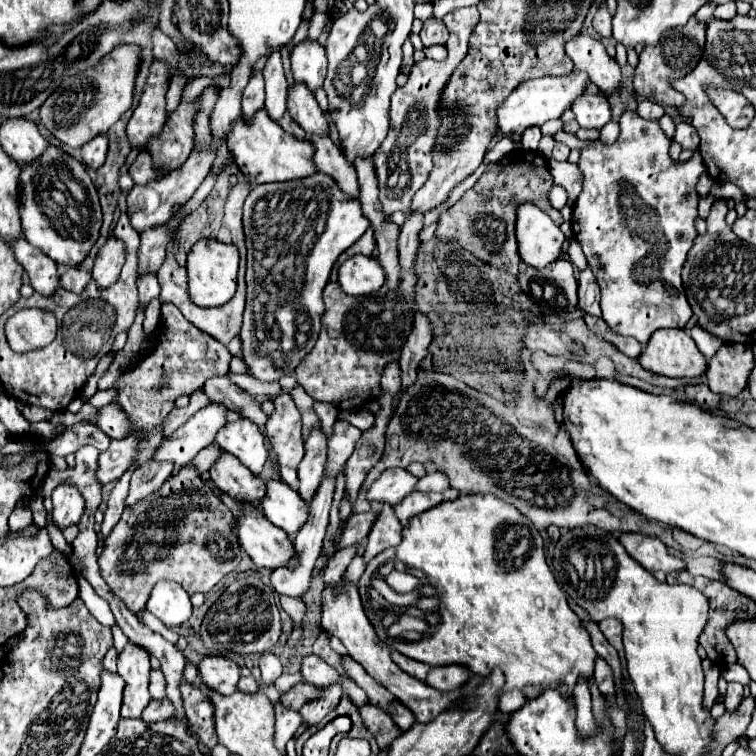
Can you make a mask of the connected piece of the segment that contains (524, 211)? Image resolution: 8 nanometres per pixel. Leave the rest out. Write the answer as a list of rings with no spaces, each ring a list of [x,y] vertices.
[[[523,204],[517,210],[517,242],[521,260],[531,268],[543,270],[561,256],[565,236],[543,210]]]

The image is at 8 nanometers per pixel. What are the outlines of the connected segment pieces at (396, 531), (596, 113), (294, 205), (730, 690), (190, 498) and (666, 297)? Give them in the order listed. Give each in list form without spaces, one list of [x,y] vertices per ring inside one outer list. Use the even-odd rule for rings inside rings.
[[[385,506],[377,514],[377,522],[373,522],[373,530],[369,530],[369,538],[365,542],[365,560],[369,562],[373,556],[383,552],[385,548],[397,546],[401,542],[401,522],[391,506]]]
[[[585,92],[573,102],[571,110],[581,128],[603,128],[611,120],[611,108],[605,96]]]
[[[315,172],[309,178],[255,186],[245,200],[243,228],[247,238],[247,306],[241,328],[243,360],[255,378],[263,382],[277,382],[283,374],[293,372],[299,360],[303,360],[315,346],[323,314],[321,292],[329,280],[331,268],[339,254],[357,242],[371,226],[369,218],[365,218],[361,210],[359,198],[349,198],[343,190],[339,190],[333,178],[323,172]],[[279,354],[285,358],[283,364],[275,364]]]
[[[729,682],[727,684],[727,694],[725,694],[725,706],[727,710],[735,710],[739,706],[739,702],[743,700],[743,686],[737,682]]]
[[[183,468],[177,474],[169,476],[169,480],[161,486],[161,494],[155,492],[135,506],[125,508],[121,520],[105,538],[105,546],[99,556],[101,576],[131,612],[139,612],[145,606],[149,600],[149,590],[153,590],[159,580],[175,580],[189,594],[205,594],[241,562],[241,546],[231,530],[231,524],[231,508],[219,498],[217,488],[207,486],[193,468]]]
[[[635,110],[621,112],[619,128],[619,138],[613,144],[591,140],[581,148],[577,166],[583,172],[583,190],[573,206],[571,226],[601,286],[601,310],[605,322],[617,334],[633,336],[645,346],[655,330],[685,328],[693,316],[681,282],[681,270],[687,252],[697,238],[695,220],[699,194],[695,186],[705,172],[705,162],[701,162],[699,150],[695,150],[687,162],[673,160],[669,156],[671,138],[661,130],[659,120],[641,118]]]

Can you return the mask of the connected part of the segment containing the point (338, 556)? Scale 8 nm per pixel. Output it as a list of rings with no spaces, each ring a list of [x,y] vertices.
[[[347,546],[347,548],[341,548],[341,550],[335,552],[335,556],[329,560],[325,574],[323,574],[325,584],[335,584],[343,576],[343,572],[347,570],[349,562],[355,556],[355,550],[357,550],[357,546]]]

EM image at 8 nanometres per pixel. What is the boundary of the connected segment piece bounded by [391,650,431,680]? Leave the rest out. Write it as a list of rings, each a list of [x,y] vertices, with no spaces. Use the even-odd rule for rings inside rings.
[[[397,650],[391,652],[391,658],[393,658],[393,662],[395,662],[401,670],[405,670],[407,674],[411,674],[411,676],[415,676],[415,678],[419,678],[419,680],[425,680],[427,674],[429,674],[429,670],[431,670],[431,666],[425,666],[425,662],[413,662],[413,658],[405,658],[405,656],[403,656],[401,652],[397,652]]]

